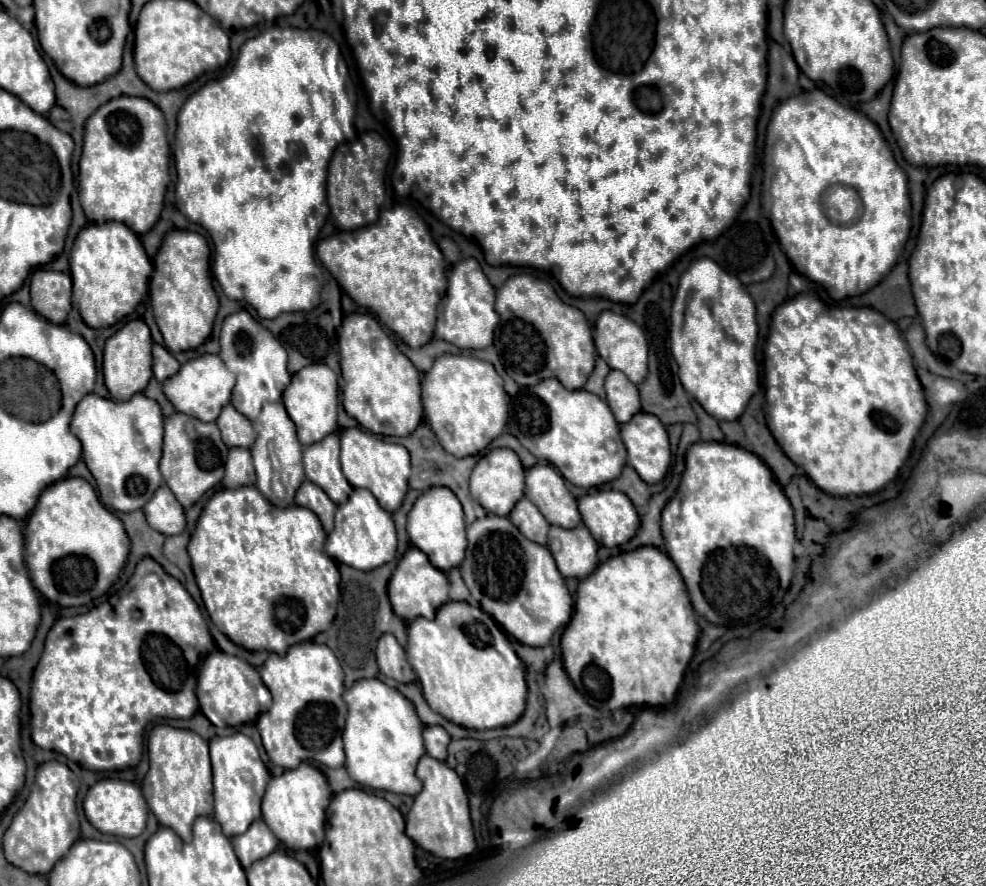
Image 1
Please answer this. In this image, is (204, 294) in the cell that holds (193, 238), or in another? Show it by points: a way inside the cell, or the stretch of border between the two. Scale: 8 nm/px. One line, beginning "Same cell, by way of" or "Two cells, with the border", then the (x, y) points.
Same cell, by way of (202, 269)

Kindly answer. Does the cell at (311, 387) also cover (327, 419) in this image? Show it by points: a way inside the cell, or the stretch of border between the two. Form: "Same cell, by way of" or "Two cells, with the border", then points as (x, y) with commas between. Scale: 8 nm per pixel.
Same cell, by way of (322, 420)

